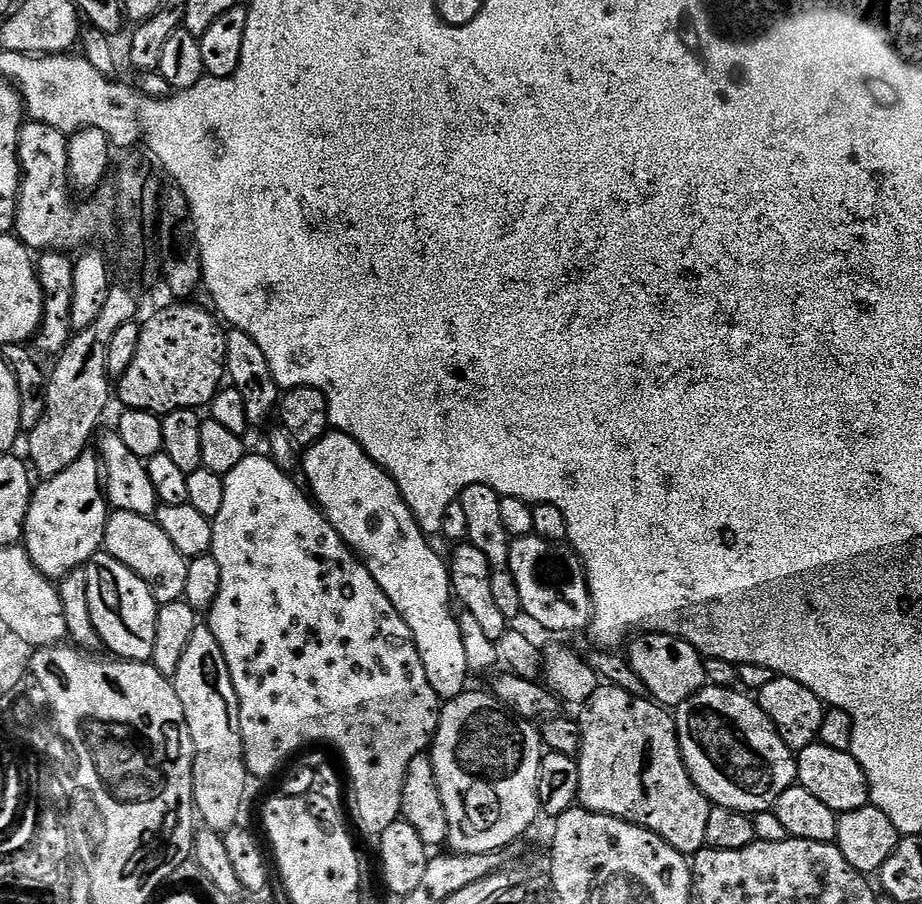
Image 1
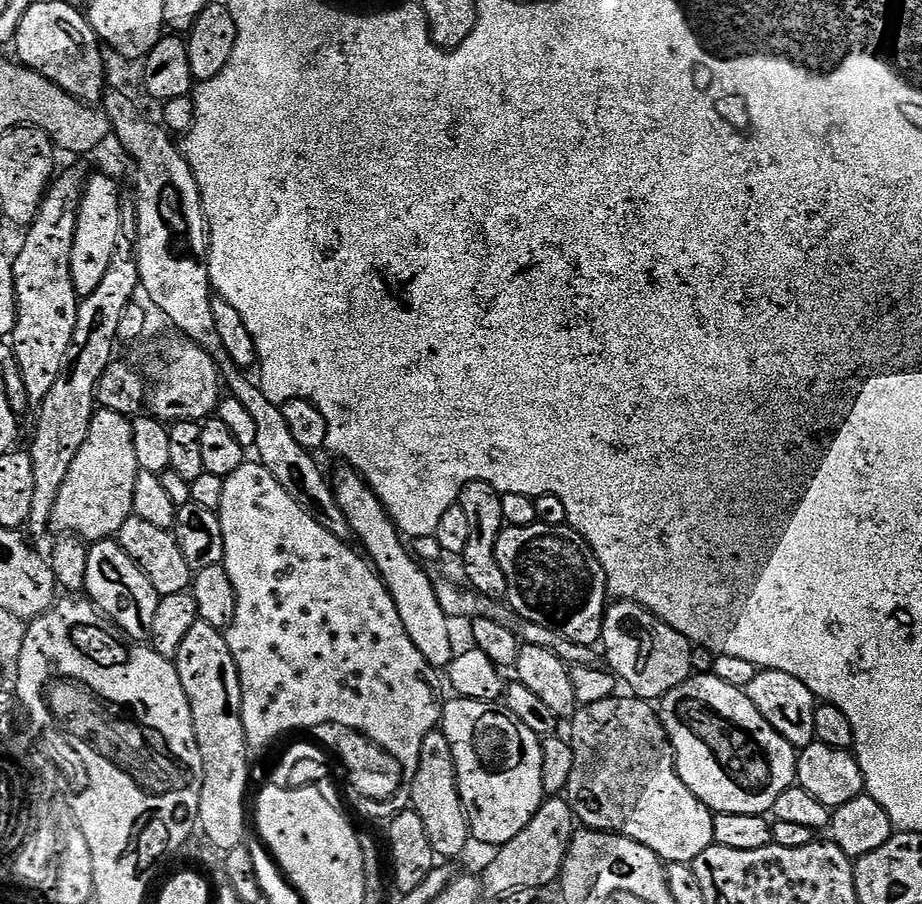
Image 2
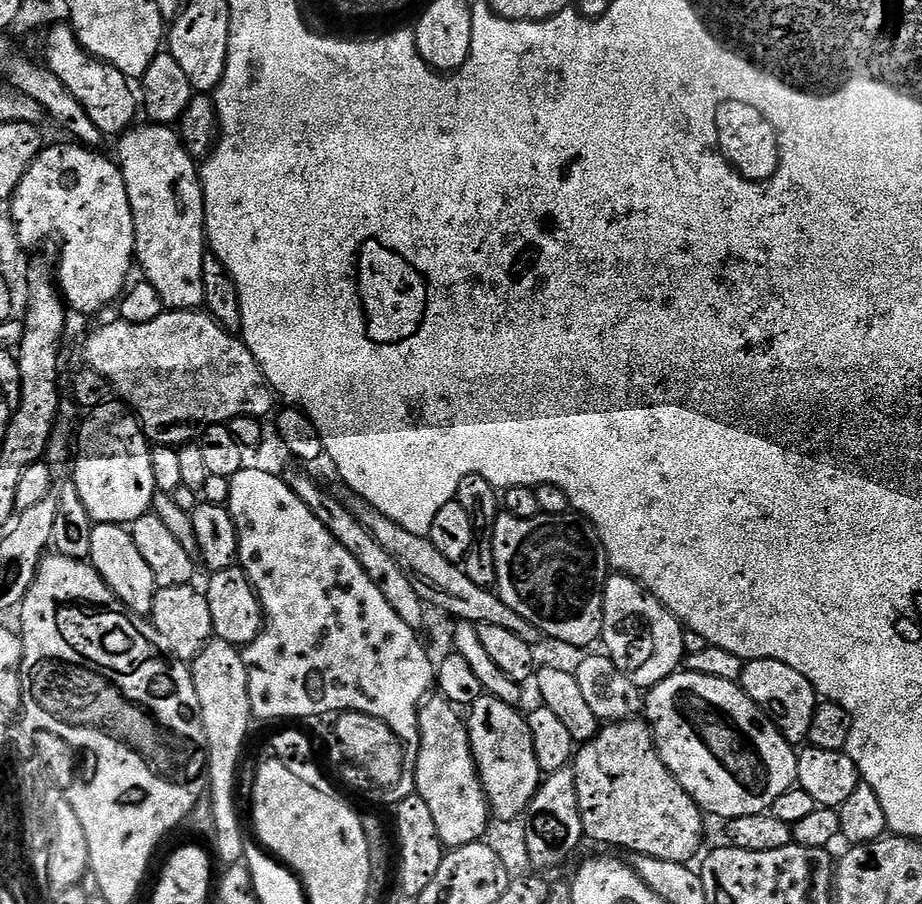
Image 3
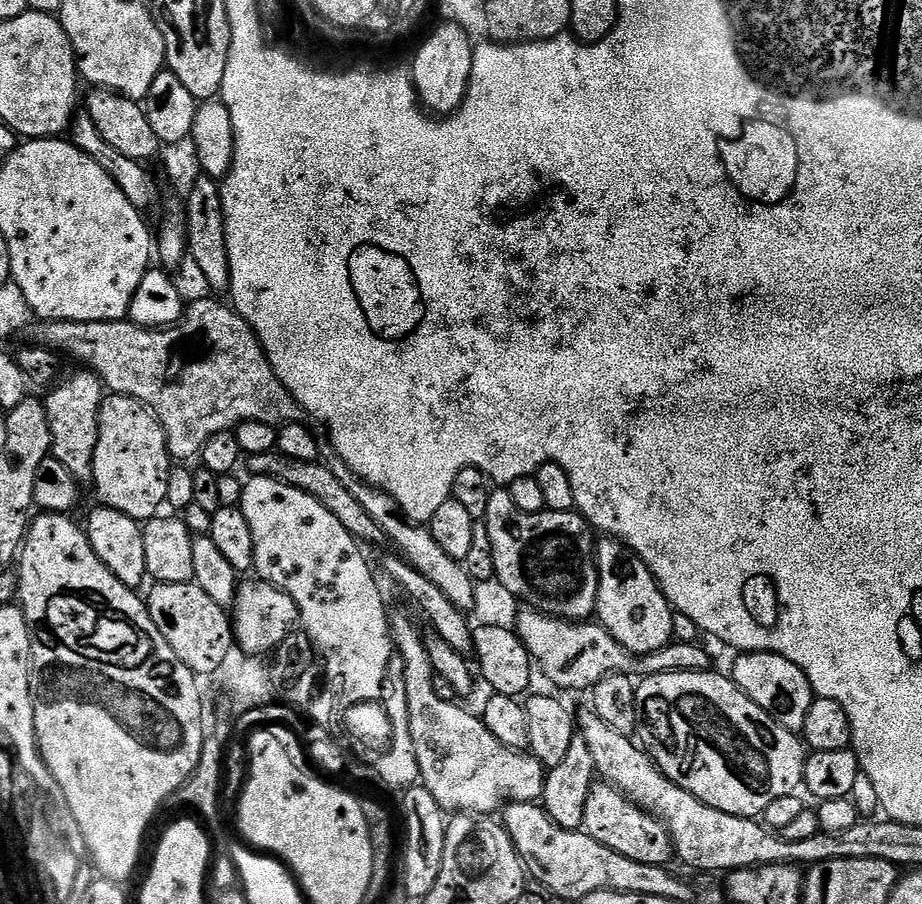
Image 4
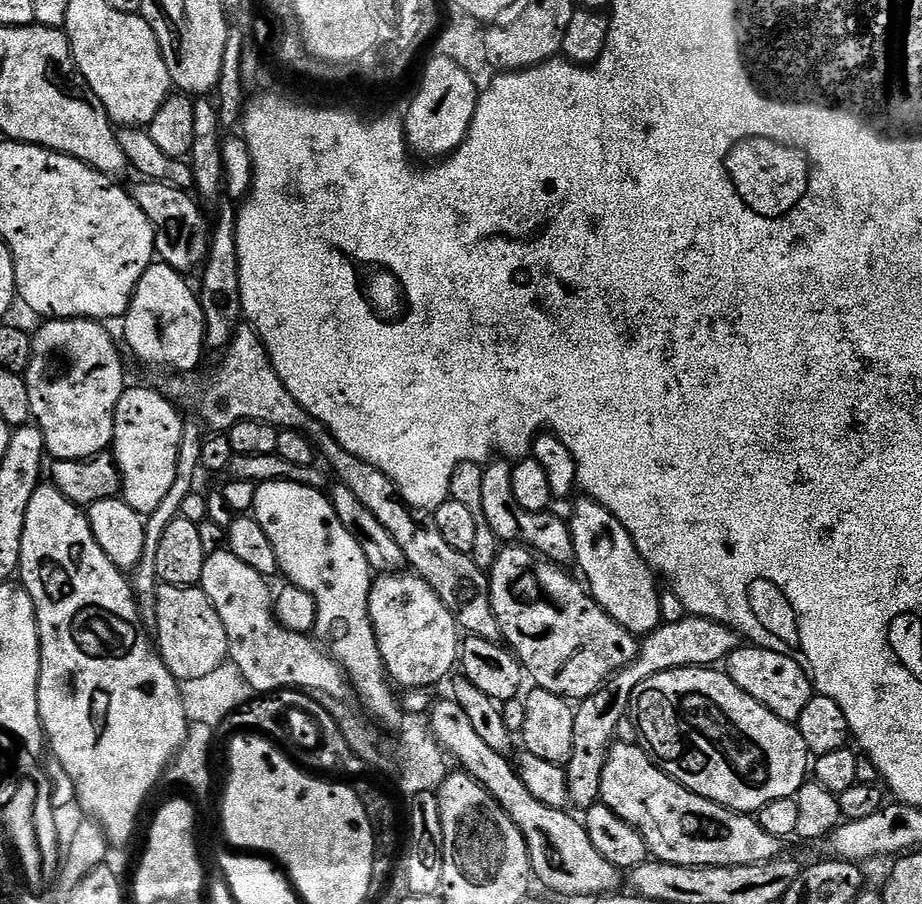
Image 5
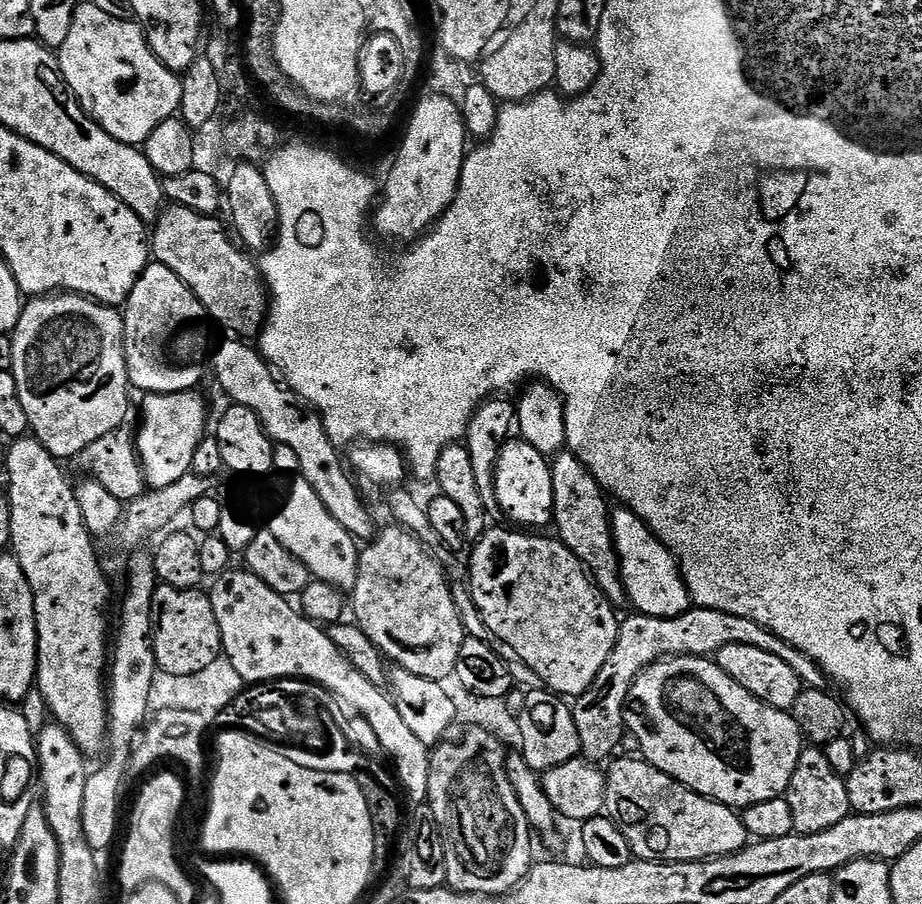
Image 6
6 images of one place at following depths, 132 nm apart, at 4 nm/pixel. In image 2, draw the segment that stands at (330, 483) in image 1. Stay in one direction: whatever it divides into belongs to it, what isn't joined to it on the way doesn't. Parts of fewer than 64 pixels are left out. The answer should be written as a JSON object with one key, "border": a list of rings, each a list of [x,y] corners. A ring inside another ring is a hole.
{"border":[[[340,466],[330,480],[336,501],[346,514],[352,535],[360,539],[363,553],[367,556],[376,575],[384,581],[388,592],[394,598],[394,606],[398,606],[398,614],[402,618],[402,626],[406,626],[406,634],[410,634],[410,642],[418,646],[422,658],[426,658],[429,669],[447,669],[452,663],[454,647],[452,648],[452,632],[448,629],[450,618],[442,610],[438,602],[438,594],[433,577],[424,573],[424,568],[408,553],[405,537],[396,529],[396,523],[388,517],[388,511],[372,487],[364,481],[363,476],[355,468]]]}

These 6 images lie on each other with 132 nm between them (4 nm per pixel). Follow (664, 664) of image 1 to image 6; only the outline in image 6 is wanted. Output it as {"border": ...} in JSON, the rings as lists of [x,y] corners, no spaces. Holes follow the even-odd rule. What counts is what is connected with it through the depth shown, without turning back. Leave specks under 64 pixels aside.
{"border":[[[559,452],[551,457],[550,463],[556,511],[554,528],[560,531],[557,532],[559,540],[583,562],[588,569],[588,575],[600,587],[604,597],[613,606],[620,606],[620,603],[623,605],[626,600],[624,583],[620,577],[620,559],[616,557],[616,547],[612,541],[610,507],[608,508],[609,501],[604,489],[573,452]]]}

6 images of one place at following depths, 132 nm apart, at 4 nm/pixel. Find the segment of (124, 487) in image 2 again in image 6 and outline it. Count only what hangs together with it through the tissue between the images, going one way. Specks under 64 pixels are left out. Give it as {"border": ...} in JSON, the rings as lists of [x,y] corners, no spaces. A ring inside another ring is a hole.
{"border":[[[193,390],[191,392],[154,392],[143,397],[144,405],[140,408],[140,432],[135,433],[136,449],[140,455],[140,465],[144,471],[144,483],[149,489],[161,488],[162,486],[171,486],[174,482],[178,482],[178,478],[182,478],[192,470],[192,463],[194,462],[194,450],[198,450],[198,446],[204,441],[206,429],[204,427],[208,424],[208,408],[204,405],[204,400],[199,396],[199,391]]]}

